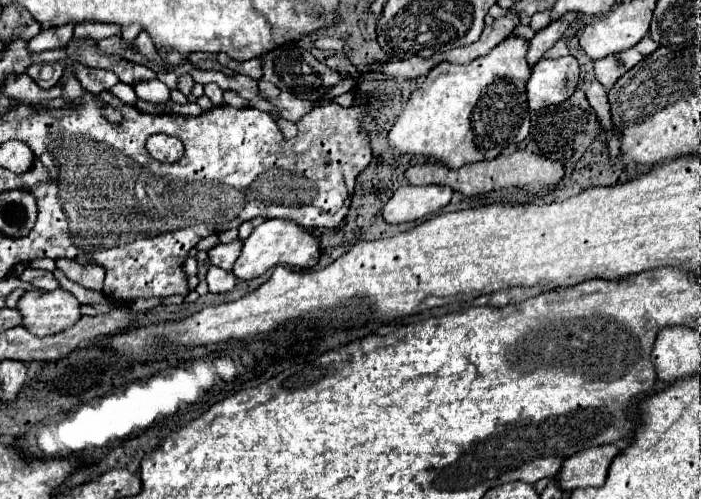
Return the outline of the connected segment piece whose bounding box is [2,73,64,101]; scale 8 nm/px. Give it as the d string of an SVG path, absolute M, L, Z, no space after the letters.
M26 73L14 77L14 81L8 81L8 85L4 85L2 89L2 93L8 93L8 97L20 97L20 101L42 101L62 97L62 91L64 91L64 79L60 79L52 89L44 91Z

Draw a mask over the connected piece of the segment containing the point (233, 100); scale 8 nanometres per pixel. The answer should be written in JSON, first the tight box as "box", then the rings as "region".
{"box":[223,91,249,108],"region":[[[224,91],[223,99],[225,105],[230,105],[236,108],[244,108],[249,106],[249,102],[245,99],[242,99],[234,91]]]}

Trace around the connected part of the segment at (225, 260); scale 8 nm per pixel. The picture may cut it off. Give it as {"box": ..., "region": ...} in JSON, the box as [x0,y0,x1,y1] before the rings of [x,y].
{"box":[208,239,242,271],"region":[[[236,239],[236,241],[230,241],[230,243],[220,243],[216,247],[212,247],[208,251],[208,257],[210,257],[210,263],[216,265],[216,267],[222,267],[226,271],[232,271],[232,265],[234,261],[238,259],[242,251],[242,239]]]}

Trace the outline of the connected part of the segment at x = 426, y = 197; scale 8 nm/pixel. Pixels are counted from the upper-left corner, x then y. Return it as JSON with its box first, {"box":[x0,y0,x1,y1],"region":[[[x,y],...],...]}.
{"box":[382,185,452,223],"region":[[[404,185],[396,189],[392,199],[384,205],[382,217],[386,223],[408,223],[440,211],[452,199],[452,189],[438,185]]]}

